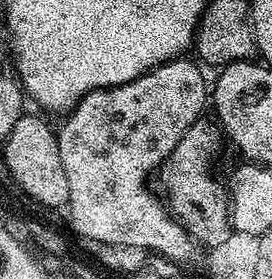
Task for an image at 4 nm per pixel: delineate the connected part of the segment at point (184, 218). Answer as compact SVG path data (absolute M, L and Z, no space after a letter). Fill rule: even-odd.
M196 121L192 128L188 128L188 132L184 132L180 144L176 144L174 151L162 163L160 175L161 193L173 218L186 229L199 247L213 248L231 237L232 227L227 187L223 183L221 186L210 171L222 142L224 146L224 138L213 121L206 121Z

